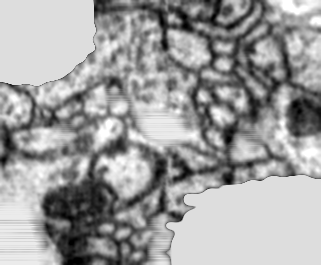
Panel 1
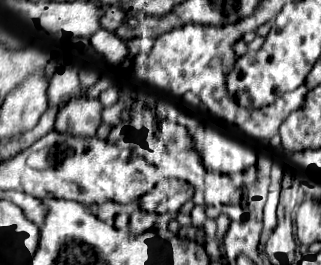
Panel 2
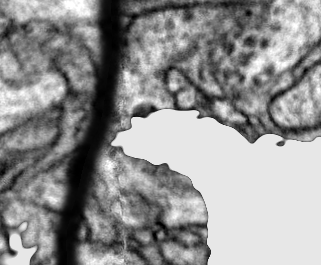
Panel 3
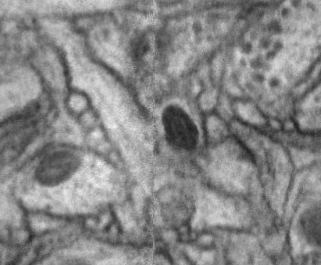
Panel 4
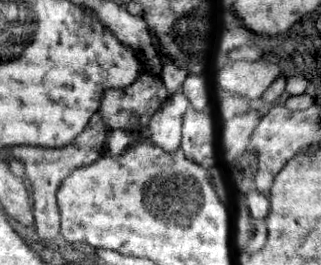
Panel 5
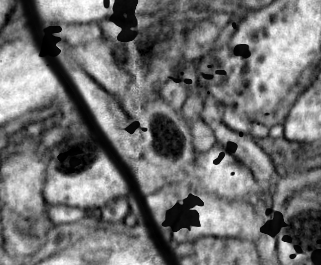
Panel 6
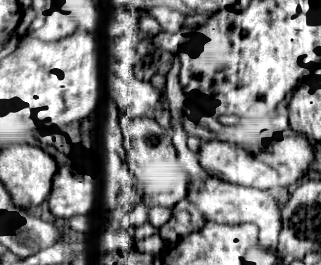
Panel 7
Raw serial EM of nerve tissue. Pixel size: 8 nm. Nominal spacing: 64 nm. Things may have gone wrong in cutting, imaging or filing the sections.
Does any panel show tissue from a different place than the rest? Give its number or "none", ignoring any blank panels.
5

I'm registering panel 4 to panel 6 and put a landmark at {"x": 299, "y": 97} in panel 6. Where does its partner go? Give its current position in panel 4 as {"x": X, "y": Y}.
{"x": 308, "y": 93}

